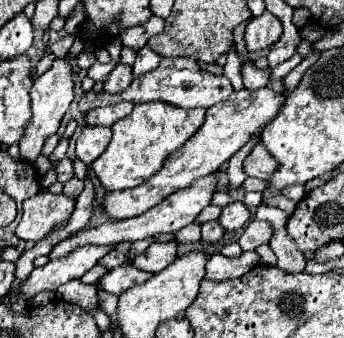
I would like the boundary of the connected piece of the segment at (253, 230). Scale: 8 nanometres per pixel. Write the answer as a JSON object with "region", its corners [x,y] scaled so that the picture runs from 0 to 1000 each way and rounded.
{"region":[[[733,651],[721,663],[721,675],[709,680],[709,692],[698,698],[692,722],[698,722],[703,740],[738,740],[738,734],[750,734],[762,722],[779,722],[785,698],[791,698],[791,675],[785,675],[779,657]]]}

